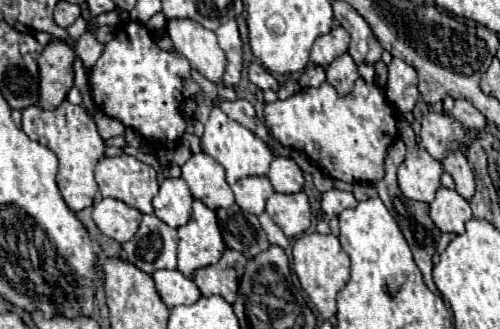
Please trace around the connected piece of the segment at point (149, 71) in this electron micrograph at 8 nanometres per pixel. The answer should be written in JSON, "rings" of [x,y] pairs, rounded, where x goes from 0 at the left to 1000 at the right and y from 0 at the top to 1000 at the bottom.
{"rings":[[[248,61],[244,73],[232,79],[228,116],[208,140],[204,170],[180,207],[176,243],[180,243],[180,267],[184,267],[184,298],[212,353],[232,359],[236,371],[244,371],[256,389],[272,389],[272,401],[284,419],[300,426],[304,438],[344,456],[372,395],[372,365],[364,353],[364,310],[368,310],[364,249],[380,237],[380,213],[384,213],[384,201],[376,182],[368,182],[368,170],[360,170],[348,152],[340,152],[340,158],[324,152],[312,134],[312,122],[300,109],[296,85],[292,85],[292,73],[280,73],[268,61]]]}

